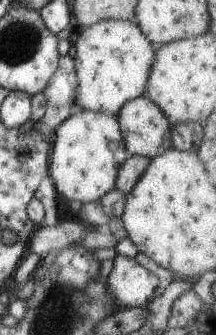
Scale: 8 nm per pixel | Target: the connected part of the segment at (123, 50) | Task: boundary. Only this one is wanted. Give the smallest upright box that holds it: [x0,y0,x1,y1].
[74,19,156,115]

